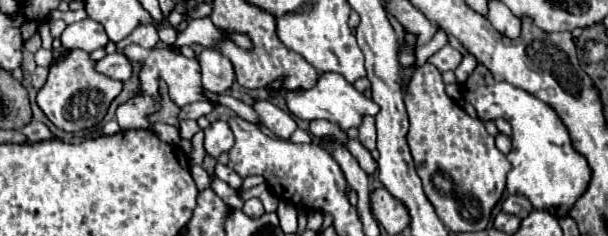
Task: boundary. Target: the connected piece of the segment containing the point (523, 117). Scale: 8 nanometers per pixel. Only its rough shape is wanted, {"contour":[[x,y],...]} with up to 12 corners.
{"contour":[[479,64],[463,98],[513,128],[507,192],[567,216],[591,168],[557,112]]}

